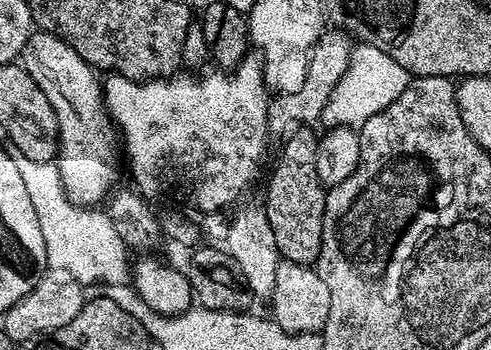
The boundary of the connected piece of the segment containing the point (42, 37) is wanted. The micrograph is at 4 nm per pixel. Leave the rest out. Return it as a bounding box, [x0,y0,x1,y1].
[20,30,120,206]

